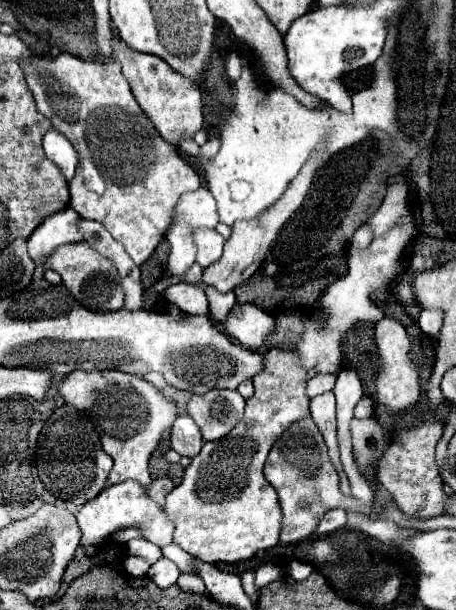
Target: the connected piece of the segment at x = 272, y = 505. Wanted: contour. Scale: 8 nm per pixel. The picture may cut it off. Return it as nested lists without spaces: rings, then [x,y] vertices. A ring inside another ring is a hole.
[[[269,348],[265,354],[263,354],[263,368],[259,374],[255,374],[253,378],[253,386],[255,386],[255,394],[247,400],[247,406],[245,406],[245,414],[243,414],[243,420],[239,422],[239,426],[235,426],[235,430],[231,430],[231,434],[227,434],[225,438],[219,438],[219,440],[213,440],[213,442],[205,442],[201,452],[193,458],[193,462],[189,464],[189,468],[185,470],[185,476],[183,476],[183,482],[167,496],[167,504],[165,504],[165,510],[167,514],[171,514],[173,522],[175,522],[175,534],[173,534],[173,540],[185,550],[189,552],[191,556],[203,560],[203,562],[209,562],[209,564],[215,564],[215,562],[239,562],[239,560],[247,560],[251,558],[257,550],[265,550],[265,548],[271,548],[277,544],[279,540],[279,532],[281,532],[281,508],[279,508],[279,502],[277,502],[277,494],[273,490],[273,486],[265,480],[263,476],[263,464],[267,460],[267,454],[271,450],[271,446],[277,442],[277,438],[295,422],[303,420],[309,416],[309,396],[305,392],[307,388],[307,372],[305,368],[301,366],[301,358],[299,358],[299,352],[297,350],[285,350],[285,348]]]

